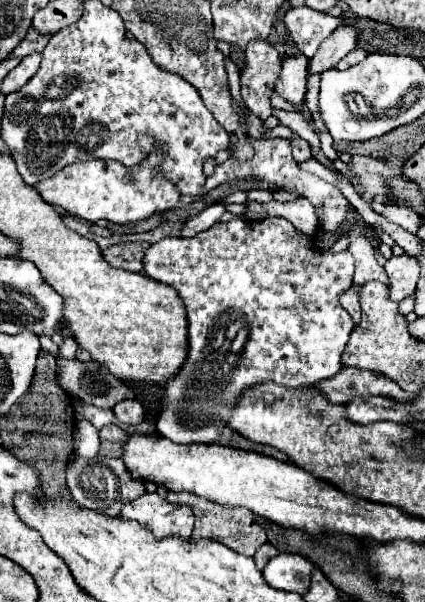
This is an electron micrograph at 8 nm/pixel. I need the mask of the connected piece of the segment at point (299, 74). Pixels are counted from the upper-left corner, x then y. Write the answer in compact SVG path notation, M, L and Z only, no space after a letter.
M302 54L288 56L282 60L282 70L276 82L276 92L292 102L294 106L300 106L304 100L304 90L306 90L306 64L308 58Z

